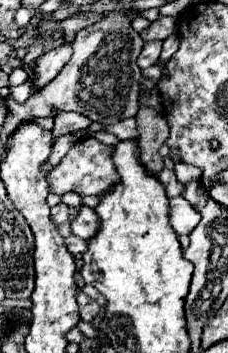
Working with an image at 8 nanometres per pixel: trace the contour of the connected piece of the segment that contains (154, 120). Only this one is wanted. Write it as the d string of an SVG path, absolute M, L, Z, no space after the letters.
M140 104L136 114L136 124L138 124L140 160L152 174L158 174L164 168L164 160L158 154L158 150L168 138L168 122L158 110Z

